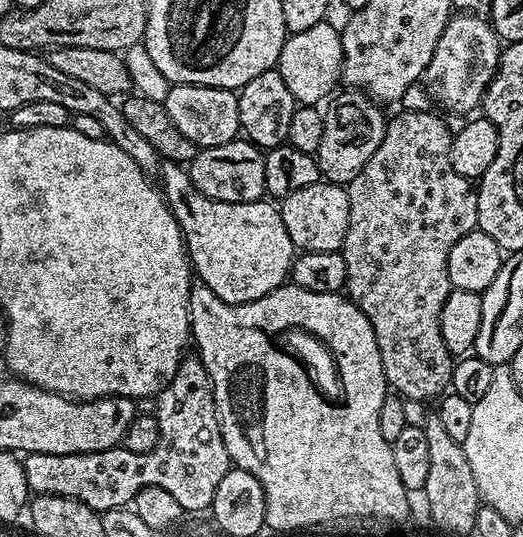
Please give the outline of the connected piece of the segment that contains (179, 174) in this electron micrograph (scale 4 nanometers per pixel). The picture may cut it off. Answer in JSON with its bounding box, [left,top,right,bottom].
[160,163,296,304]

